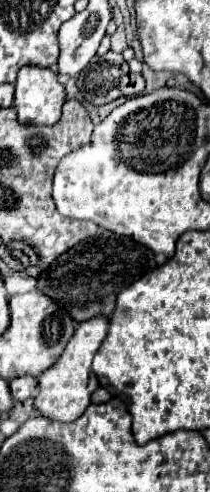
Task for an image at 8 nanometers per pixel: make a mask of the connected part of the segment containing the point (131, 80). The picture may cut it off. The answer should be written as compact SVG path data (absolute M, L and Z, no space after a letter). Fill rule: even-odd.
M111 50L105 56L97 56L75 80L83 98L95 106L103 106L121 96L135 96L145 90L145 78L133 74L123 56Z

